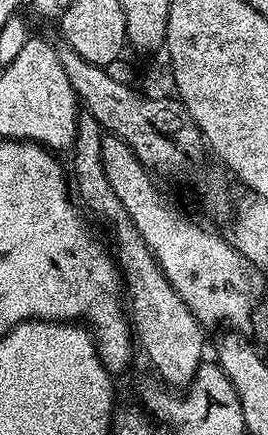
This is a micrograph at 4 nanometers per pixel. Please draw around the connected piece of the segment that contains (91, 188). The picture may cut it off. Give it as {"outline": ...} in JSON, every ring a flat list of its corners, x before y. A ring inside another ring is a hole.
{"outline":[[86,108,82,109,77,116,76,141,71,147,73,170,77,173,76,197,82,203,85,201,113,229,113,242,117,245,115,260,123,271,123,284,128,297,129,294,133,297,131,322,135,327,136,341,139,346,141,341,150,364,157,369,157,374,166,382,162,382,166,387,188,387,197,375,197,370,203,365,201,353,205,350,206,331,200,320,191,312,191,308,183,304,183,300,177,295,177,289,167,280,165,271,158,264,149,245,143,240,139,228,135,228,127,208,123,208,123,200,115,196,115,188,111,188,101,163,102,137,102,126,96,122,95,116]]}

